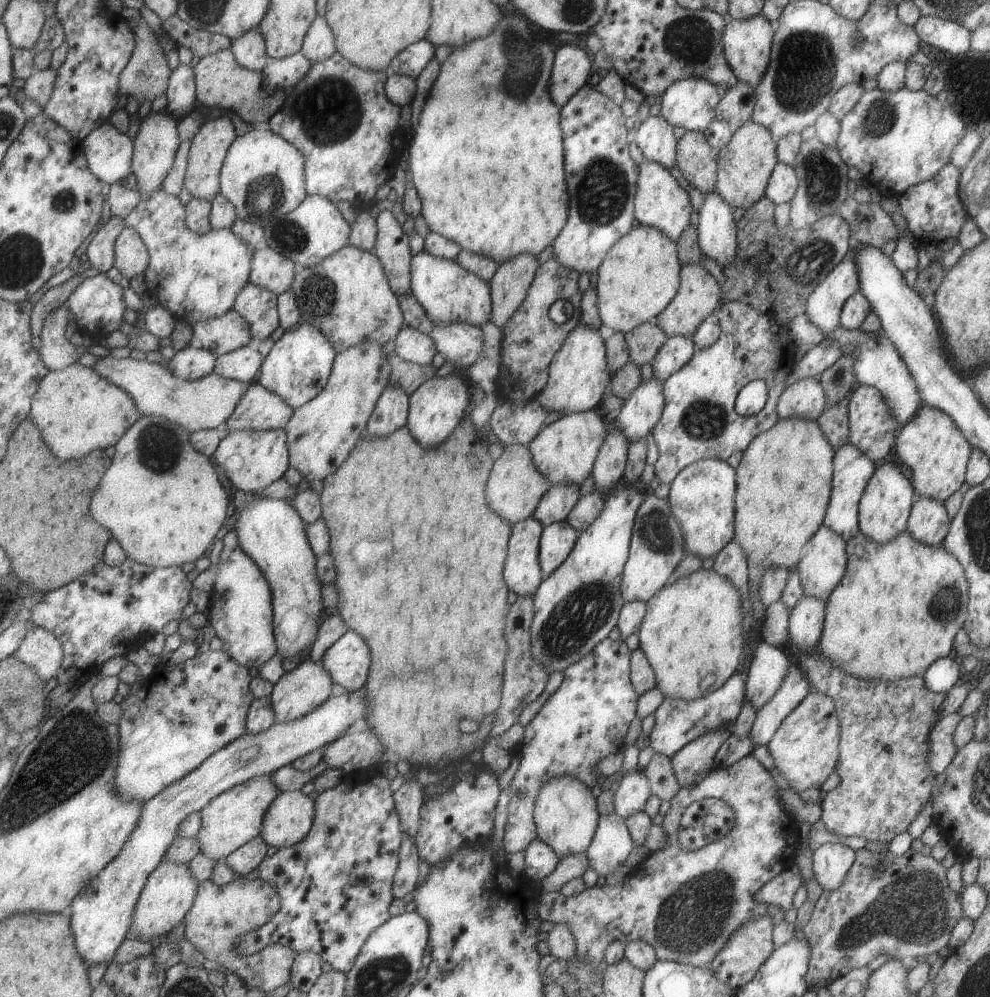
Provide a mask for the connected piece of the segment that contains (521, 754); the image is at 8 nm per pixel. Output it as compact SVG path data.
M605 637L591 649L591 652L563 671L563 679L559 687L549 695L533 718L523 727L523 738L510 751L511 758L519 758L519 765L510 780L510 796L502 837L503 852L524 852L529 842L537 837L534 804L538 792L550 781L550 777L556 777L558 774L571 775L583 782L589 790L597 784L598 775L603 775L595 772L595 766L608 754L622 751L627 726L636 715L637 697L630 683L630 650L624 639L614 641Z

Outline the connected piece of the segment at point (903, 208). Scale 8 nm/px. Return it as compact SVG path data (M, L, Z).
M949 162L929 180L910 186L903 194L897 196L897 209L919 246L938 244L946 238L958 238L961 227L968 217L966 208L958 195L959 177L960 170Z

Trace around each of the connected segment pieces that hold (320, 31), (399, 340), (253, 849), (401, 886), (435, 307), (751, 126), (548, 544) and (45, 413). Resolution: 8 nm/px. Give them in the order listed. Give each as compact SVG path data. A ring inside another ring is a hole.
M317 15L305 33L300 53L313 64L329 58L335 52L332 30L324 17Z
M405 324L394 336L393 342L394 353L410 363L429 365L436 353L434 342L428 336Z
M257 835L241 845L239 849L233 850L224 858L224 861L235 876L241 879L250 870L257 868L258 864L266 857L267 848L268 846L262 841L262 838Z
M404 833L400 847L398 848L398 863L395 869L391 892L393 898L403 898L408 892L415 888L418 869L418 852L411 837Z
M425 251L411 256L410 294L433 324L446 327L451 323L467 323L480 328L490 322L492 302L489 285L455 261L437 258Z
M751 121L736 128L729 142L719 149L714 190L731 208L747 210L764 197L767 179L778 163L776 140L763 126Z
M566 521L556 522L542 528L538 563L543 578L549 576L567 558L579 533Z
M80 363L49 371L33 397L30 412L30 418L39 427L49 448L55 456L65 460L80 459L94 450L115 447L141 417L140 408L128 391Z

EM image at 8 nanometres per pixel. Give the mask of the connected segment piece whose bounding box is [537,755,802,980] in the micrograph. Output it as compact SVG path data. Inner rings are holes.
M745 755L738 762L726 768L711 769L701 782L680 787L670 802L670 809L663 817L661 828L666 834L665 846L660 851L650 853L639 864L639 876L628 878L620 887L608 887L599 882L586 887L575 896L565 896L561 891L540 893L537 914L547 926L565 924L574 936L576 956L592 967L592 972L602 980L605 972L605 947L611 941L625 946L631 941L645 941L653 947L657 961L673 961L707 969L729 936L749 919L767 914L767 905L758 903L753 893L771 880L783 869L794 864L794 854L801 842L801 832L781 806L777 796L777 785L773 778L751 755ZM713 797L724 800L735 813L733 828L719 840L702 846L696 851L683 851L678 841L678 828L681 815L688 804L699 799Z

